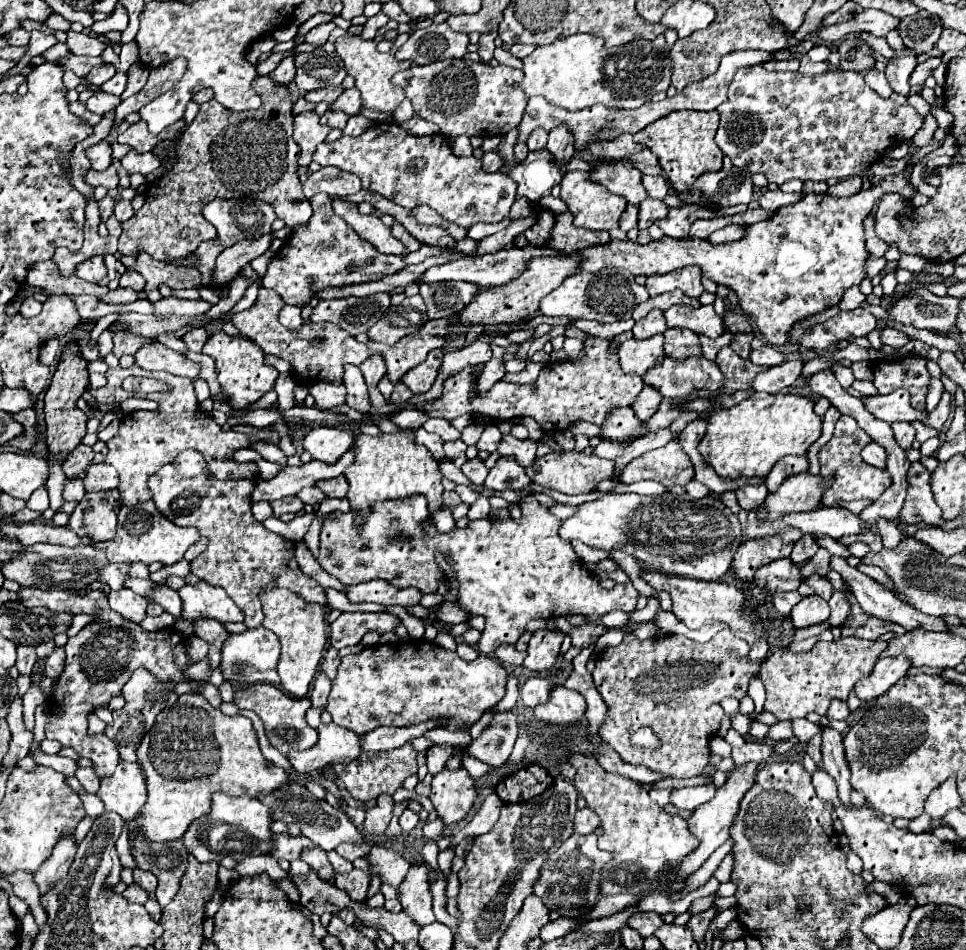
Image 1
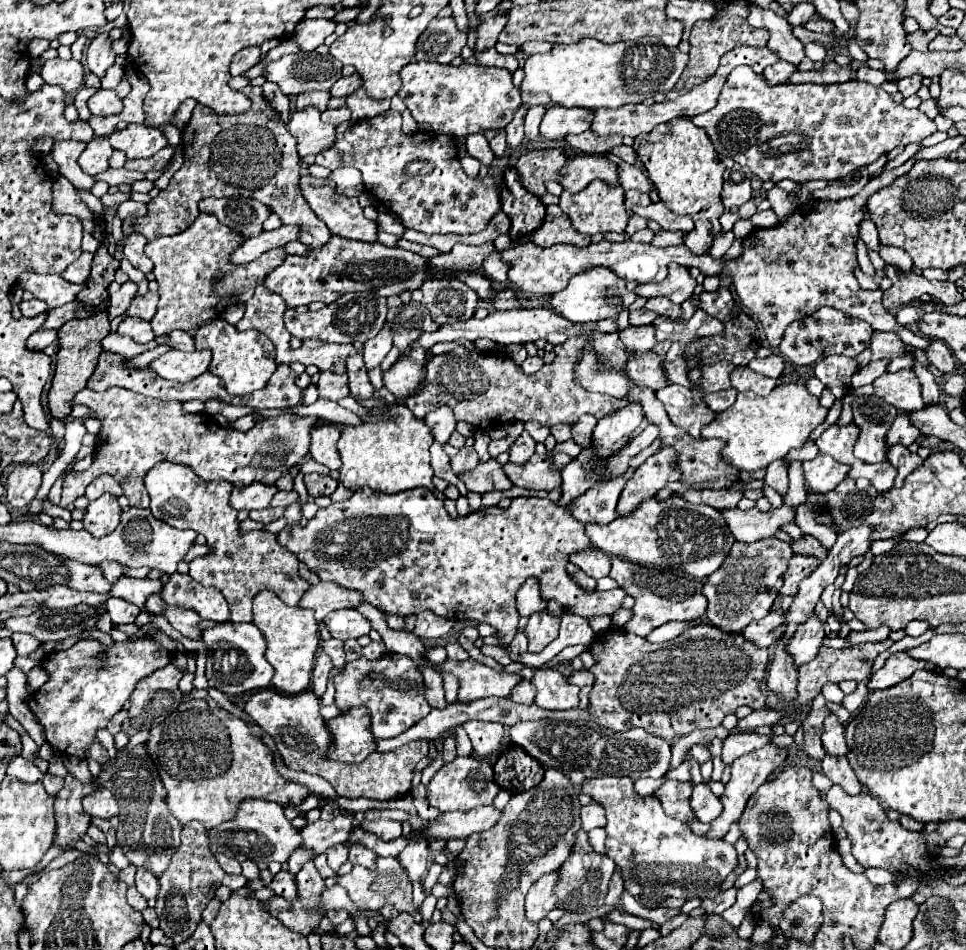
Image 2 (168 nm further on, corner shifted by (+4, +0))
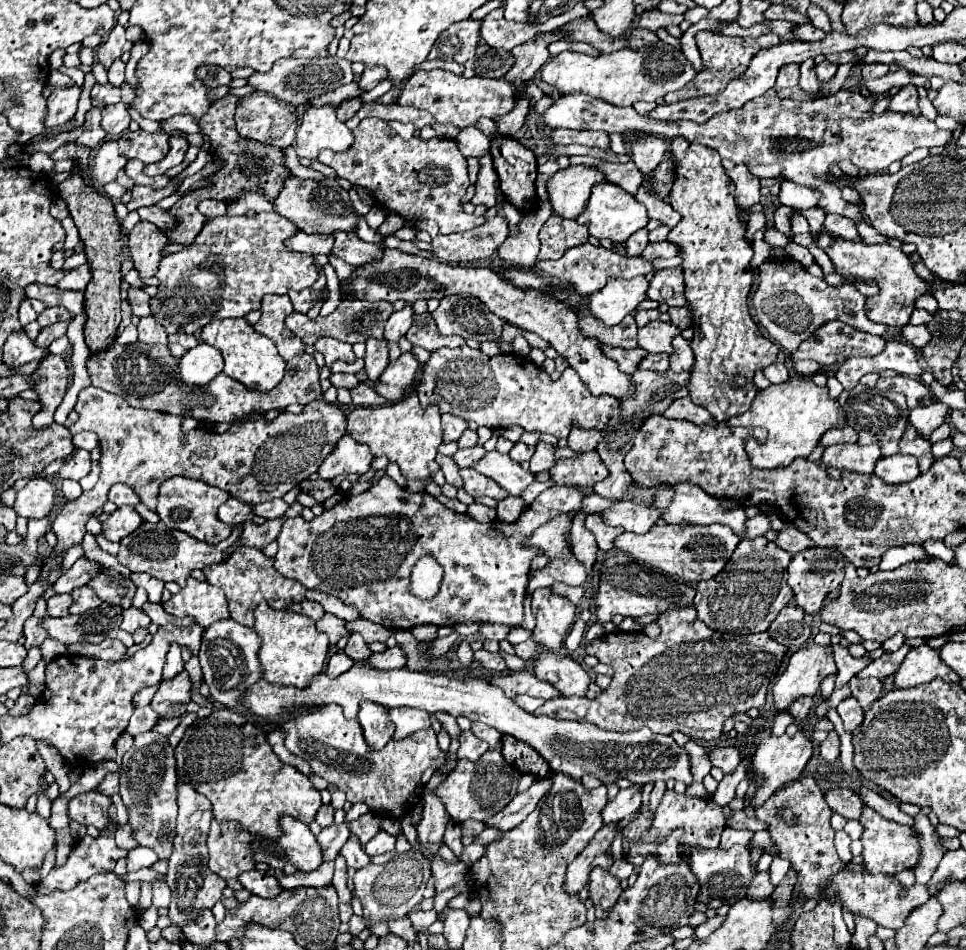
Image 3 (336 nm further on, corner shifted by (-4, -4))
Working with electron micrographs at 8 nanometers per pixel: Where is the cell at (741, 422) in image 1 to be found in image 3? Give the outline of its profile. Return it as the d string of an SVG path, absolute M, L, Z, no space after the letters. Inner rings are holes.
M790 379L758 391L748 411L748 425L768 429L768 439L764 443L754 439L746 441L752 465L758 469L776 469L790 465L796 457L808 457L816 449L820 437L832 427L846 427L846 419L840 403L828 395L828 387L818 387L812 379Z

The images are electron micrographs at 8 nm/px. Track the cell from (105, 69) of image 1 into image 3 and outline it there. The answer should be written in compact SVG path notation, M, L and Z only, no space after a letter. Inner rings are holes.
M116 25L110 35L108 35L108 41L102 43L96 53L98 53L98 61L108 69L112 65L112 61L116 57L122 55L124 51L124 43L126 43L126 37L124 37L124 27L122 25Z

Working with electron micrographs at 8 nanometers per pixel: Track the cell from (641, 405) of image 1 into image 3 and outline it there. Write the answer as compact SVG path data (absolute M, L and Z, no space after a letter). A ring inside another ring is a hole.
M596 451L580 453L578 459L560 459L550 469L550 479L556 485L570 485L570 487L592 487L598 481L608 477L606 465L600 461Z

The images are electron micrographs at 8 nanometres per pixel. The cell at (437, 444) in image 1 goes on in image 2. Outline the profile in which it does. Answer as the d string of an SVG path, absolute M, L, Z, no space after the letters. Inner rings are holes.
M436 441L432 443L430 455L432 455L432 469L434 469L434 475L440 477L440 479L444 479L444 481L448 481L448 483L452 483L452 485L456 485L456 487L460 489L460 494L465 496L468 490L464 483L458 479L458 475L454 475L454 471L450 469L450 457L446 455L446 451L442 449L440 443L436 443Z

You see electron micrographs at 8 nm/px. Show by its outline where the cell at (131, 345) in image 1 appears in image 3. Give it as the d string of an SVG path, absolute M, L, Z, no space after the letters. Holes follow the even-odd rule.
M142 317L138 323L138 335L142 343L168 343L168 333L162 325L154 321L154 317Z

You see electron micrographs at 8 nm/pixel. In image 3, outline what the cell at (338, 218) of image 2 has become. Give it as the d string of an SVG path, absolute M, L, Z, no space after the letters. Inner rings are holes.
M288 177L278 193L278 197L272 201L274 211L286 219L290 219L294 225L300 227L300 231L306 233L334 233L334 231L354 231L354 223L358 213L352 207L352 201L348 197L348 191L342 189L336 179L324 179L324 181L312 181L312 179L298 179Z

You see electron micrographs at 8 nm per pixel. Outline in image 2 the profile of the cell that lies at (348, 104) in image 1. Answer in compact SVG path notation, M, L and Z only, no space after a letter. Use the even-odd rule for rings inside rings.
M362 87L346 97L346 105L352 111L352 123L360 123L364 119L372 119L372 117L382 115L384 111L390 109L390 101L388 99L382 99L382 101L370 99Z

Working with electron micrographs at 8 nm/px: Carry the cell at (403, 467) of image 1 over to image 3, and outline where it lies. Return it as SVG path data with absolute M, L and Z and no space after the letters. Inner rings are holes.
M408 393L396 403L384 403L380 407L356 407L348 415L348 433L372 449L374 457L386 455L400 465L402 475L408 479L408 491L422 491L432 473L440 469L436 459L436 447L442 443L440 409L436 405L422 407L416 393Z

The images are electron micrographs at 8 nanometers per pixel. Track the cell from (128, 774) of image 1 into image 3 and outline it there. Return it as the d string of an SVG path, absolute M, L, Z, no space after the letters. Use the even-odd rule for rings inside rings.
M88 791L70 801L68 817L84 827L94 825L98 829L104 829L110 823L110 819L108 819L110 803L112 801L108 795L102 795L98 791Z

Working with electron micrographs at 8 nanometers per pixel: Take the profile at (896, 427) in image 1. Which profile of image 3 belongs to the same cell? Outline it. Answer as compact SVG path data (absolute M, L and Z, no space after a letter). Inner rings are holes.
M934 401L934 403L928 405L928 407L916 407L916 409L910 413L910 423L912 423L924 437L930 437L930 433L946 421L946 415L948 415L948 413L950 413L950 407L948 407L948 405Z

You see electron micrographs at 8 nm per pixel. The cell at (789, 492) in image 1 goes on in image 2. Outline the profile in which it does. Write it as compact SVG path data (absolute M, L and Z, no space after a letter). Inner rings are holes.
M818 455L812 461L802 463L804 481L810 493L828 493L836 487L848 473L848 467L838 463L828 455Z

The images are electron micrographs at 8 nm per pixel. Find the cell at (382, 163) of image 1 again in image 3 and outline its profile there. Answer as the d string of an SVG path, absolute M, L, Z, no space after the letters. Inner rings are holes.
M362 119L352 133L354 145L346 153L320 151L318 161L332 167L338 177L352 185L366 187L378 205L396 211L408 221L434 219L444 235L468 231L486 221L484 217L462 211L460 201L468 189L468 163L458 151L456 141L440 137L430 141L412 137L410 141L404 141L382 119Z

